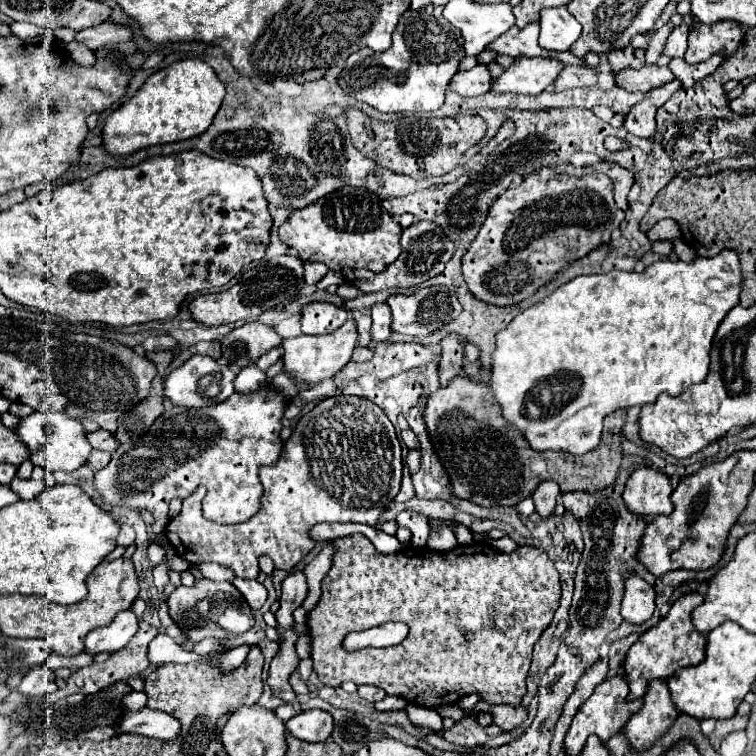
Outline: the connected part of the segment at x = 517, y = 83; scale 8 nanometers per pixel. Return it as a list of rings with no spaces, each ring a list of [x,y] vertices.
[[[514,58],[514,64],[494,80],[492,92],[540,94],[554,84],[562,66],[554,58]]]

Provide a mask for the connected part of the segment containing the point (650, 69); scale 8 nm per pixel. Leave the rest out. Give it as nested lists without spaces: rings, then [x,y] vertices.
[[[642,66],[642,68],[626,68],[616,74],[616,84],[628,92],[648,92],[654,90],[674,78],[668,66]]]

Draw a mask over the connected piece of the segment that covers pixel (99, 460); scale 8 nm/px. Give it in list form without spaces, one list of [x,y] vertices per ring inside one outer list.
[[[92,450],[92,454],[90,454],[90,458],[88,458],[86,464],[88,464],[92,470],[102,470],[108,462],[110,462],[110,454],[108,454],[108,452]]]

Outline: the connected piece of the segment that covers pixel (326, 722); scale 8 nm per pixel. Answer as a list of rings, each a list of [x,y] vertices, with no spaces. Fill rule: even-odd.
[[[304,710],[286,722],[292,736],[304,742],[322,742],[332,734],[334,720],[326,710]]]

